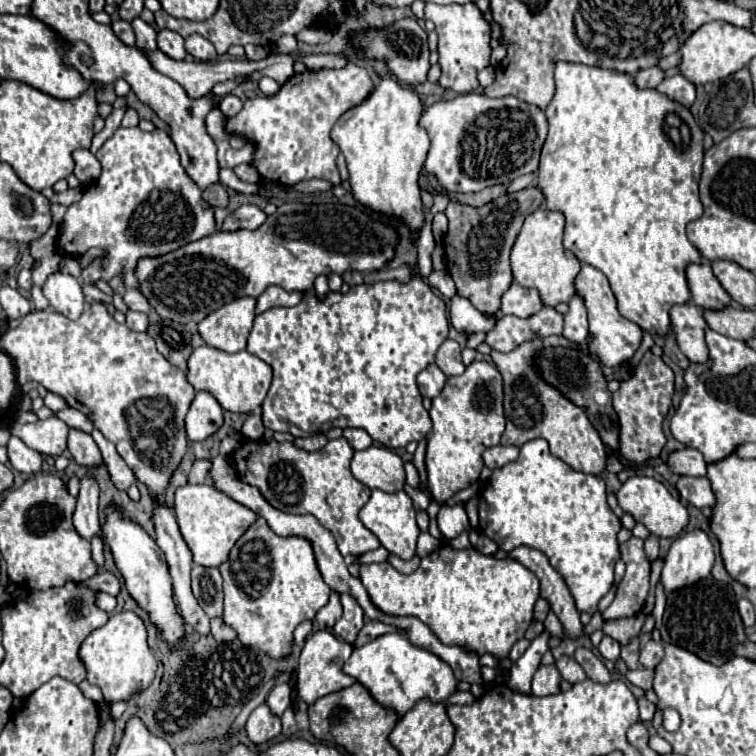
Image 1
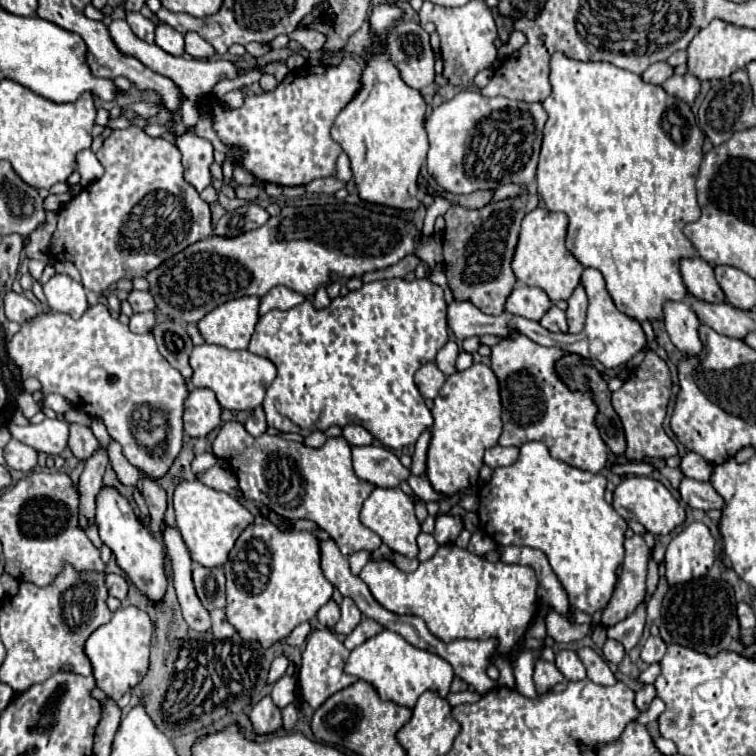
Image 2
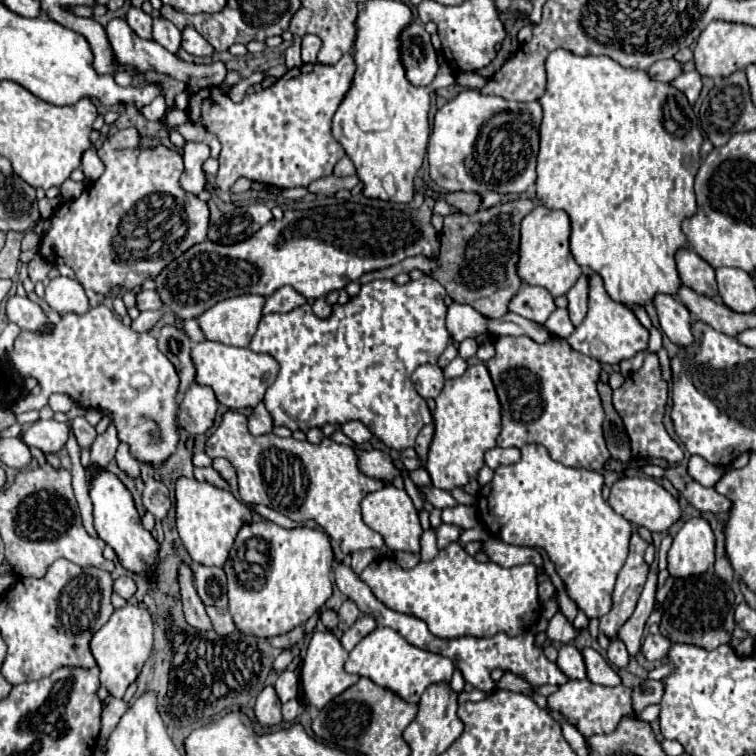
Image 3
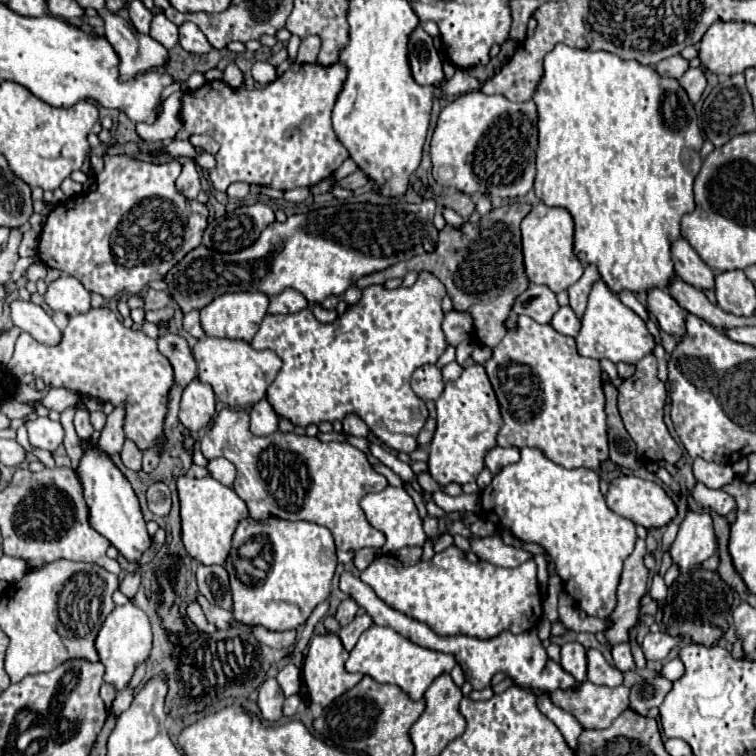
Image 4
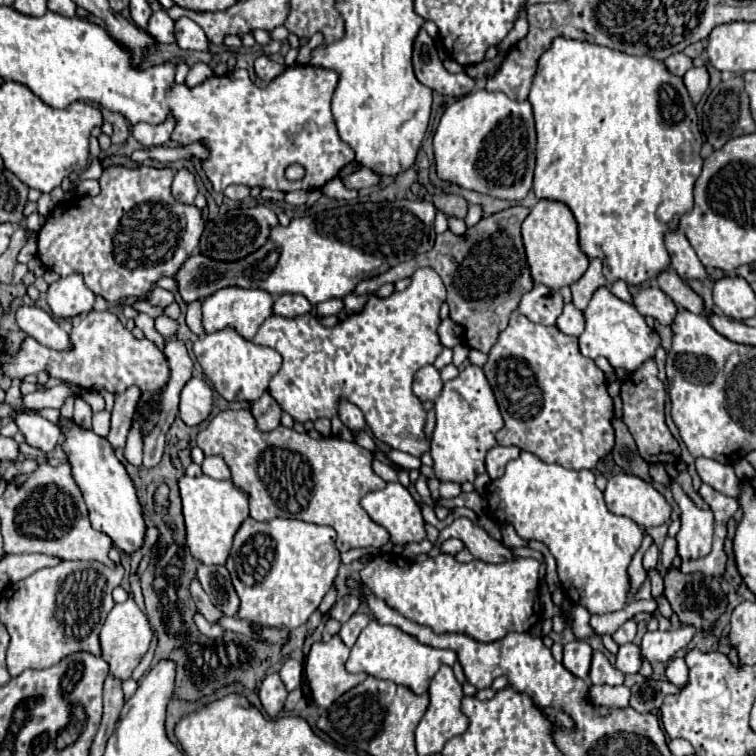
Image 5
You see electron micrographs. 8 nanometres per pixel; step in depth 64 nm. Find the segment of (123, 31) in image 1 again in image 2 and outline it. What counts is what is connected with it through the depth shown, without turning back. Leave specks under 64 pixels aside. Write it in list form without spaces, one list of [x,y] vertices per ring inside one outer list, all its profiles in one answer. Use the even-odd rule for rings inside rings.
[[[114,20],[110,26],[108,26],[108,32],[116,44],[116,48],[126,54],[126,56],[134,56],[138,58],[146,68],[154,70],[156,74],[162,74],[170,80],[174,80],[176,86],[182,88],[182,94],[192,100],[192,102],[198,102],[202,100],[202,96],[210,94],[212,88],[216,86],[216,82],[224,80],[224,78],[236,78],[238,76],[238,70],[232,62],[228,60],[184,60],[182,56],[172,56],[168,52],[164,52],[160,46],[156,44],[148,44],[144,40],[140,40],[126,24],[126,20]],[[270,62],[270,64],[266,64],[262,70],[268,72],[268,74],[274,74],[278,80],[282,80],[282,78],[288,74],[288,68],[286,68],[284,62]]]

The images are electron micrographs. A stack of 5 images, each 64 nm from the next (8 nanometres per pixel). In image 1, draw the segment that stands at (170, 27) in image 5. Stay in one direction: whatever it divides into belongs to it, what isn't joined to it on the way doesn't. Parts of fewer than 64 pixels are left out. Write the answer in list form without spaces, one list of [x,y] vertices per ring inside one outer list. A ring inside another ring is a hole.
[[[168,28],[158,30],[158,46],[164,54],[172,56],[174,60],[182,60],[186,56],[186,48],[184,48],[184,38],[178,32],[172,32]]]

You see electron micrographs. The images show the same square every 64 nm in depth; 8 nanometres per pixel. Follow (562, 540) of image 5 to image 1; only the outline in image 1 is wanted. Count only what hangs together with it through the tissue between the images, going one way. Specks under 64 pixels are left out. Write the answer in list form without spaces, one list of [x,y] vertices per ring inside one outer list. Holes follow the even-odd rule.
[[[542,438],[530,440],[520,448],[518,460],[496,468],[492,478],[480,494],[480,532],[492,538],[498,548],[510,552],[516,546],[530,546],[544,552],[554,566],[554,570],[564,578],[576,608],[580,612],[594,614],[600,598],[612,588],[614,582],[614,564],[620,558],[618,532],[622,528],[620,518],[610,510],[606,502],[606,486],[600,476],[584,474],[560,458],[552,456],[548,442]]]

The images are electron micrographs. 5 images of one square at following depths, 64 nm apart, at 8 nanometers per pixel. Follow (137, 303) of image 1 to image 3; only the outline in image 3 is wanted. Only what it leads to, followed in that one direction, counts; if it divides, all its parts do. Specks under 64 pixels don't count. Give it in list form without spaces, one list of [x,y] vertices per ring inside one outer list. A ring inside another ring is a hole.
[[[142,290],[136,294],[136,300],[138,300],[138,310],[142,310],[142,312],[144,310],[158,310],[164,306],[156,290]]]

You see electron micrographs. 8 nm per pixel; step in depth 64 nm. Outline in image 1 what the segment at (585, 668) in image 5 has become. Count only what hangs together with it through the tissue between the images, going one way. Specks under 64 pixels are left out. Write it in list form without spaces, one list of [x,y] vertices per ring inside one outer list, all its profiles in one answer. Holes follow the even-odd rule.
[[[562,656],[560,660],[556,660],[556,668],[560,670],[562,678],[568,680],[570,684],[586,680],[586,672],[582,670],[582,666],[572,656]]]

